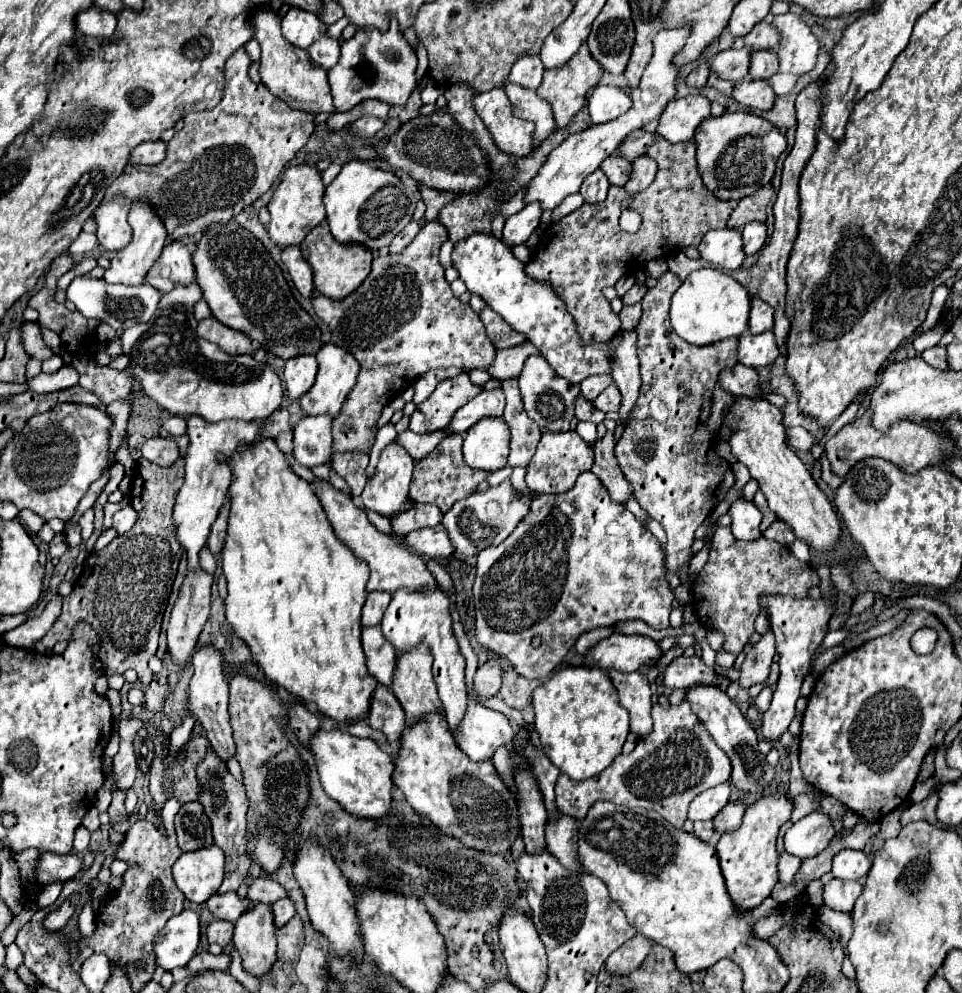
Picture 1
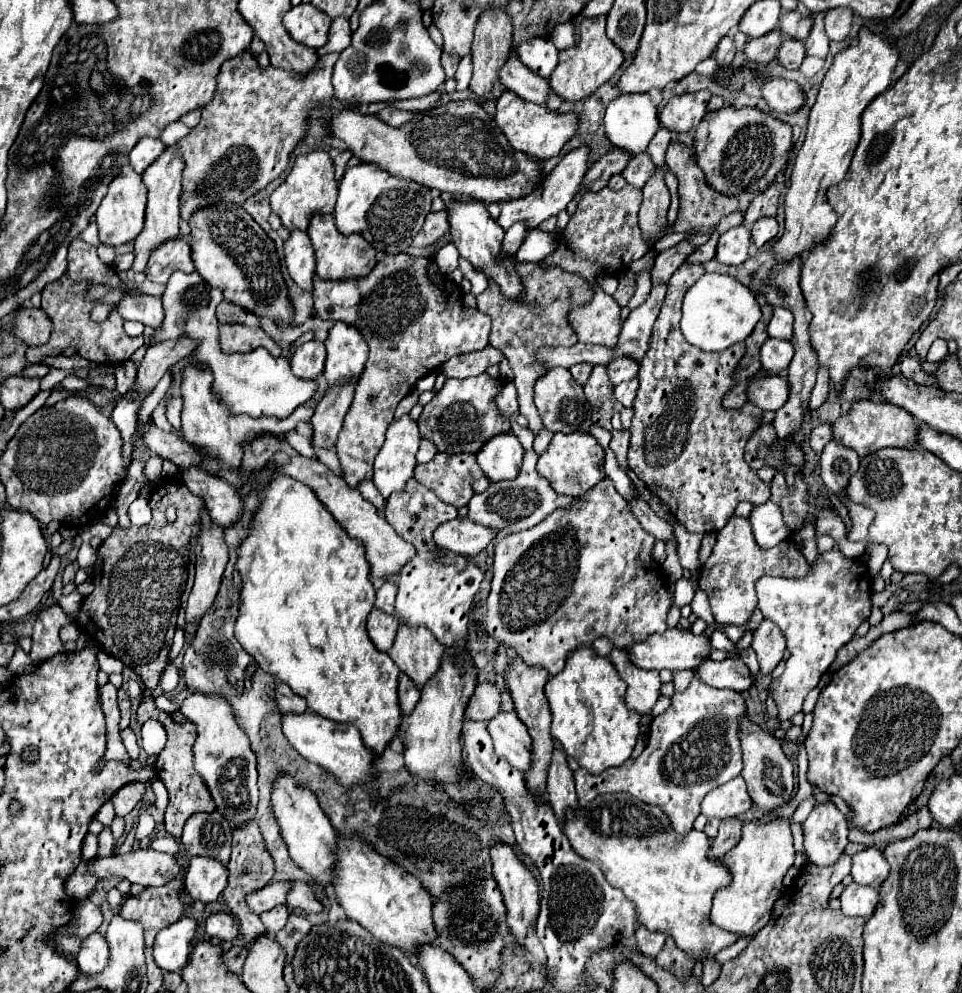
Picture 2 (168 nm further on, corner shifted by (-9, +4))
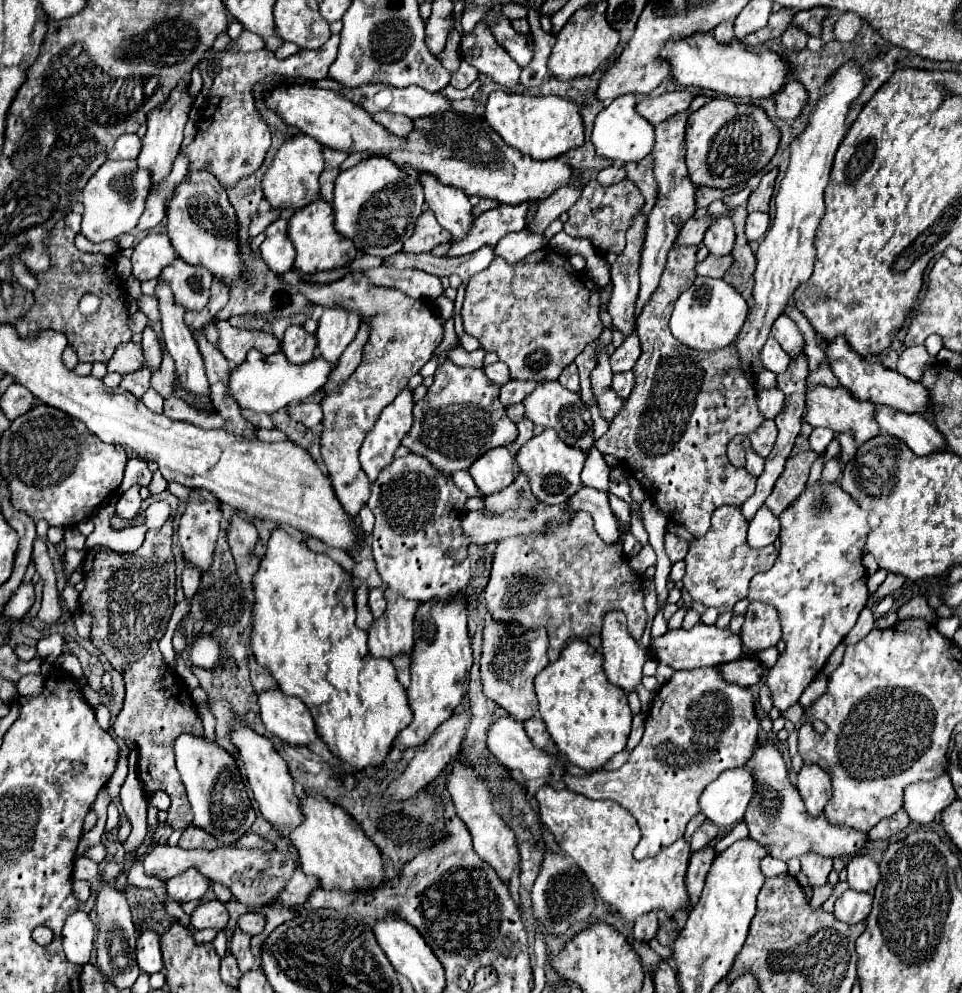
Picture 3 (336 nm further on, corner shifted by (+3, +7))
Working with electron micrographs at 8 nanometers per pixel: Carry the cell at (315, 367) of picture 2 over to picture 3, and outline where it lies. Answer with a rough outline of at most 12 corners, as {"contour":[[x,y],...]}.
{"contour":[[293,324],[285,330],[283,352],[291,364],[315,354],[317,338]]}

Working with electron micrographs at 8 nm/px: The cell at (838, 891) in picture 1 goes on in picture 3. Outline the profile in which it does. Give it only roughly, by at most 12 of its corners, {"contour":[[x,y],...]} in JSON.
{"contour":[[847,890],[835,902],[835,918],[845,924],[869,916],[873,896]]}

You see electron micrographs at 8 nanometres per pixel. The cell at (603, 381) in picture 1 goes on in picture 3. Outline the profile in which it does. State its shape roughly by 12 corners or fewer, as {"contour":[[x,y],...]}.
{"contour":[[633,332],[611,356],[611,370],[627,372],[641,354]]}

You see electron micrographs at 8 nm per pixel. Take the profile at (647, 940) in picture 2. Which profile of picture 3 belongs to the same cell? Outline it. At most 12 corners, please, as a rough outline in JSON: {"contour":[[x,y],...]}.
{"contour":[[657,912],[643,914],[633,926],[635,940],[657,934]]}

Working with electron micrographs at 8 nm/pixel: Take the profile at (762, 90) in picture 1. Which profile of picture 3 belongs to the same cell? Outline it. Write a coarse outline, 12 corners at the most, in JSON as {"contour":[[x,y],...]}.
{"contour":[[787,82],[775,96],[777,116],[795,120],[807,104],[807,90]]}

